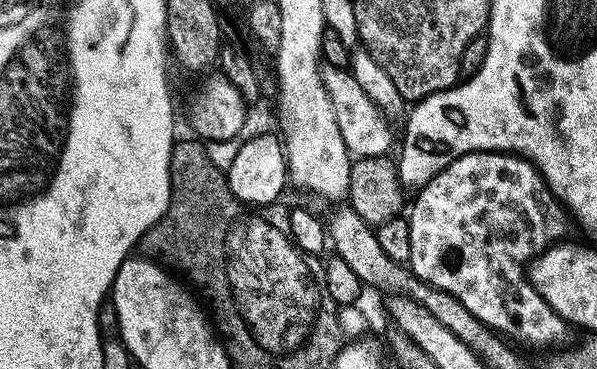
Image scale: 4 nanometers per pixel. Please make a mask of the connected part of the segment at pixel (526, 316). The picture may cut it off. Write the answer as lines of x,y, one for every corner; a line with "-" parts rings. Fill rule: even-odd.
469,153
452,161
416,197
413,214
407,217
411,233
411,257
407,265
414,277
453,296
479,323
510,342
518,341
533,349
561,347
556,345
568,339
571,326
538,295
527,279
525,268
546,249
568,238
565,236
569,233
571,217
547,188
545,178
533,162
511,153

